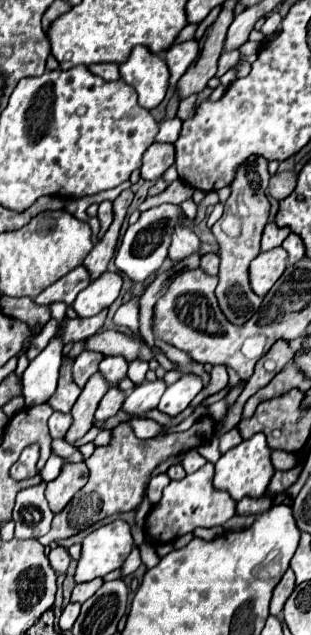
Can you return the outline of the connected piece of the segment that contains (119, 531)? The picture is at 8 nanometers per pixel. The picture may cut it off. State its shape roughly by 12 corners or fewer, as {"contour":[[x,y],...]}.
{"contour":[[116,519],[82,541],[76,583],[122,567],[134,539]]}

